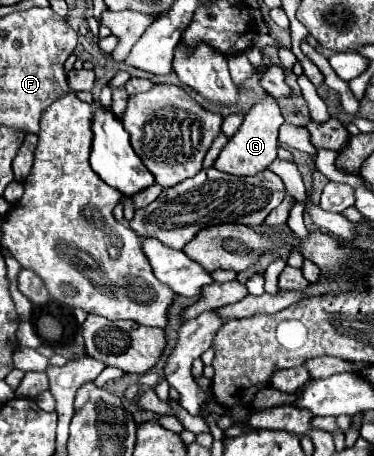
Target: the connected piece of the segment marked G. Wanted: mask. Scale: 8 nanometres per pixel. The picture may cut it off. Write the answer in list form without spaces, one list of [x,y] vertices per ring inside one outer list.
[[[265,93],[245,115],[239,131],[231,137],[231,141],[223,147],[215,161],[215,169],[231,175],[255,175],[265,171],[277,159],[277,133],[283,125],[283,115],[279,111],[277,99]]]

